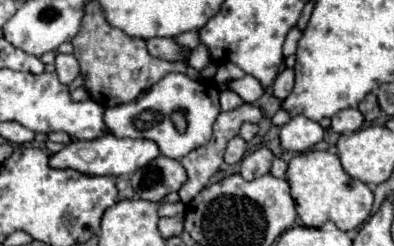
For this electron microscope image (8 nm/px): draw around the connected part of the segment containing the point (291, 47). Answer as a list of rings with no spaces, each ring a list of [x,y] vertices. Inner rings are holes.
[[[292,28],[292,30],[288,32],[286,42],[284,42],[284,56],[290,56],[290,54],[296,52],[296,44],[298,44],[300,36],[302,36],[302,30],[300,30],[300,28]]]

